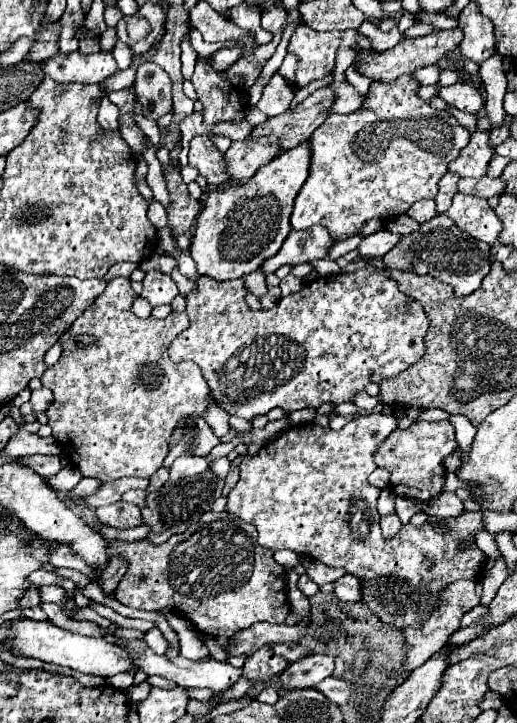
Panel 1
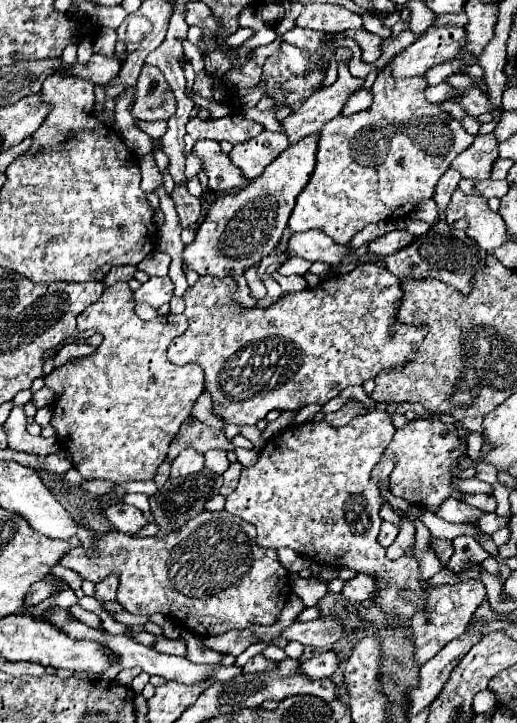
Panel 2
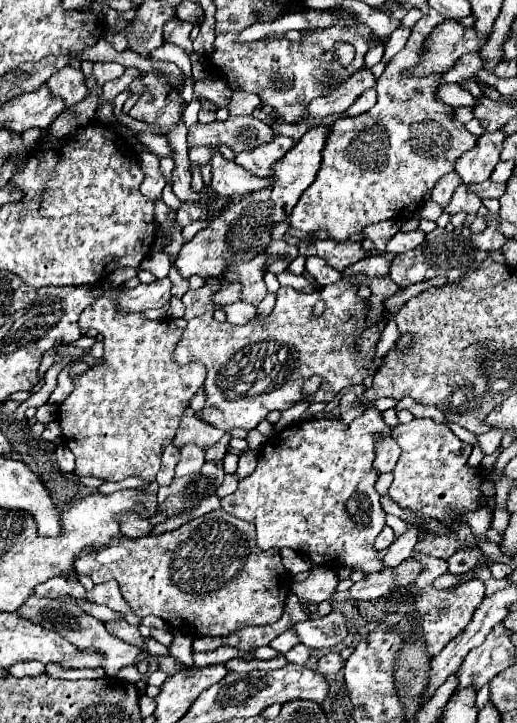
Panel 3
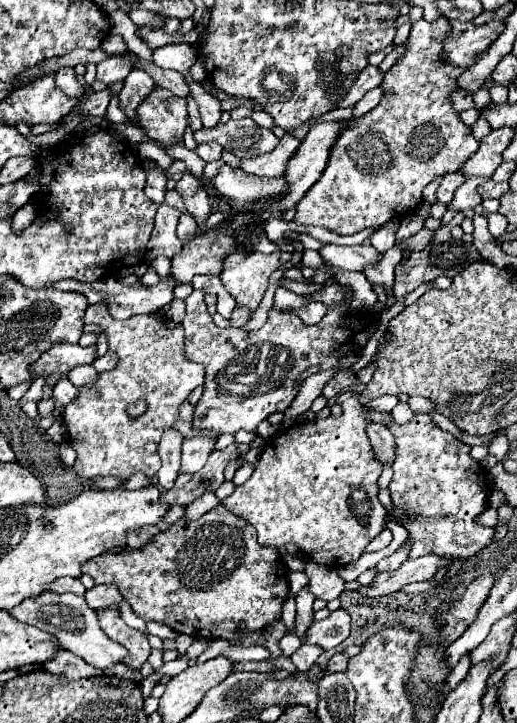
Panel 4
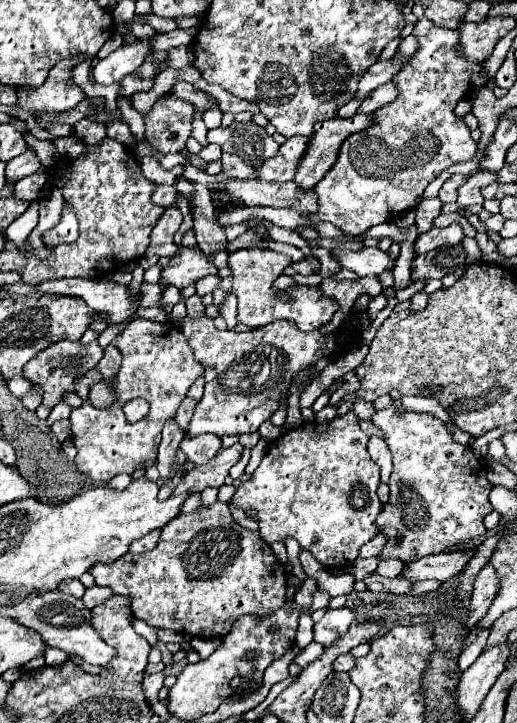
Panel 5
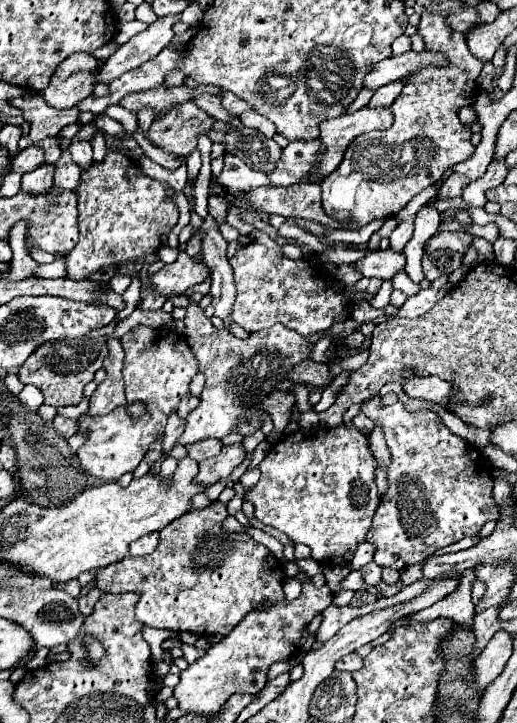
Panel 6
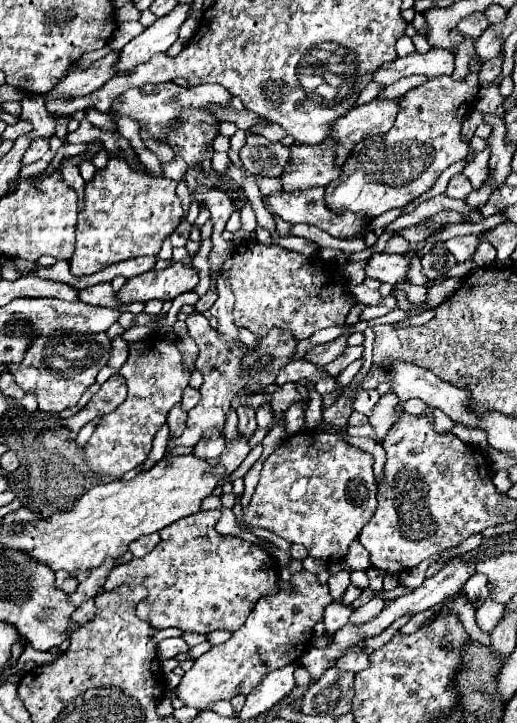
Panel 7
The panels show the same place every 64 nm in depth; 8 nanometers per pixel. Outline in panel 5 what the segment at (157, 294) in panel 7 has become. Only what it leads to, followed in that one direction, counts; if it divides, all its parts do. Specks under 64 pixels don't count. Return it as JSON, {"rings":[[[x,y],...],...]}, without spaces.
{"rings":[[[184,246],[180,250],[180,254],[174,256],[170,260],[170,264],[162,270],[160,282],[174,284],[176,288],[184,288],[208,274],[216,274],[214,262],[210,262],[210,254],[202,254],[202,250],[198,250],[198,246],[194,246],[194,248]]]}

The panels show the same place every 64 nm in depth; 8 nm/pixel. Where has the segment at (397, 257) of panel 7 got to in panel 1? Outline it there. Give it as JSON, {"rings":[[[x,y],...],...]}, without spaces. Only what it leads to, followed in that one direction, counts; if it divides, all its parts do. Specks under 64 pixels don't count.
{"rings":[[[312,226],[310,230],[292,230],[286,242],[282,244],[282,250],[262,264],[262,272],[264,276],[268,276],[286,264],[294,266],[302,262],[320,260],[326,256],[328,246],[330,246],[330,234],[324,226]]]}

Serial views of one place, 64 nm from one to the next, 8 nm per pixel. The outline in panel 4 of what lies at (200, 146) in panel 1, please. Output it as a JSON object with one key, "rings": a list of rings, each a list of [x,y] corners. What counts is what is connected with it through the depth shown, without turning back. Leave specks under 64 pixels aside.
{"rings":[[[228,164],[220,166],[212,184],[222,196],[240,202],[254,202],[286,192],[284,178],[260,178],[254,174],[246,174],[240,168],[232,168]]]}

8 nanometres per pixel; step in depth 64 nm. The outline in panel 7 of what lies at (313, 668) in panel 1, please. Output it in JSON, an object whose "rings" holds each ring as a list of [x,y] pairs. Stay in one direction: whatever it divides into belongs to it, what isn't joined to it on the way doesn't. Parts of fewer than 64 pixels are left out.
{"rings":[[[348,652],[342,658],[338,658],[338,662],[336,662],[338,668],[348,670],[348,672],[354,672],[354,674],[360,672],[360,670],[364,670],[368,664],[370,664],[368,662],[368,656],[362,654],[362,652]]]}

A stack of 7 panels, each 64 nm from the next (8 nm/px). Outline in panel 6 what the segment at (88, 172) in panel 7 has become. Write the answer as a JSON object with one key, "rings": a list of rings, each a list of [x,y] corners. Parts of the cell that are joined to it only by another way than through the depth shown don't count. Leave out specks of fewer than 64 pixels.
{"rings":[[[70,140],[68,142],[68,152],[72,156],[72,160],[80,166],[80,168],[88,168],[92,162],[92,146],[88,140]]]}

